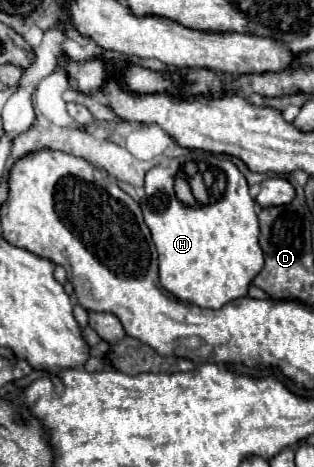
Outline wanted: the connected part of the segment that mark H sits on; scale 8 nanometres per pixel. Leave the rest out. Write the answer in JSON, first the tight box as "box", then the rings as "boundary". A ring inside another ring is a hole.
{"box":[140,150,264,310],"boundary":[[[196,150],[188,156],[174,158],[168,168],[154,166],[146,174],[144,188],[146,196],[140,200],[140,208],[158,250],[162,288],[178,300],[212,310],[246,296],[248,286],[264,266],[264,256],[258,244],[256,202],[248,194],[244,174],[230,160]],[[188,160],[192,168],[206,170],[204,182],[210,204],[184,206],[174,196],[174,176]]]}

